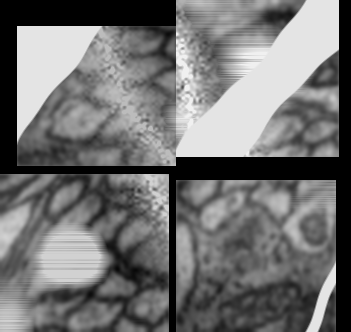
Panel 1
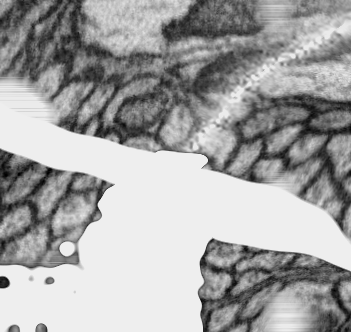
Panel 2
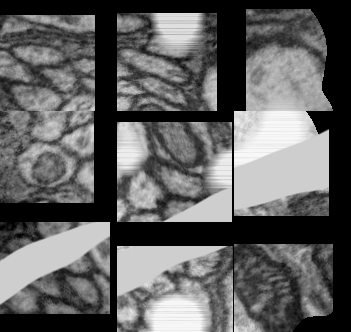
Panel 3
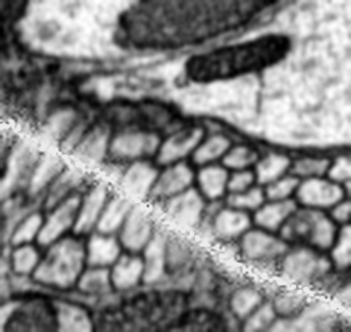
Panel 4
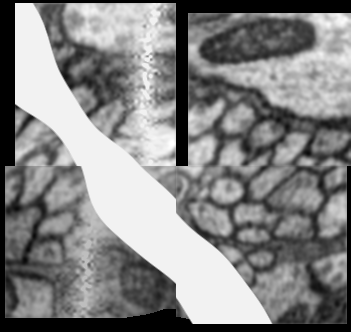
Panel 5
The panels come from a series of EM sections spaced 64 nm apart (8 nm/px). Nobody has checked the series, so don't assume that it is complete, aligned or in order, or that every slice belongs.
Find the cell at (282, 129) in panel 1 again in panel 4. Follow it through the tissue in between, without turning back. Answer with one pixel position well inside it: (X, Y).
(243, 156)

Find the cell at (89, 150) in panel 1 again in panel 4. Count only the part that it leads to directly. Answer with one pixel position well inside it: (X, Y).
(245, 301)

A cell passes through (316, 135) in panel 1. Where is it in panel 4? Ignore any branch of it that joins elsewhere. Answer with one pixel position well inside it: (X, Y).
(307, 166)

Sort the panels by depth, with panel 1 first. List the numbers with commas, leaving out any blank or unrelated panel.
1, 3, 2, 5, 4

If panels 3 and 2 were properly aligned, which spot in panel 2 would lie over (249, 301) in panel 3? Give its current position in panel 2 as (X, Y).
(321, 59)

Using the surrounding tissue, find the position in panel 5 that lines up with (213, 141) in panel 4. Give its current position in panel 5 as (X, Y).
(232, 122)

